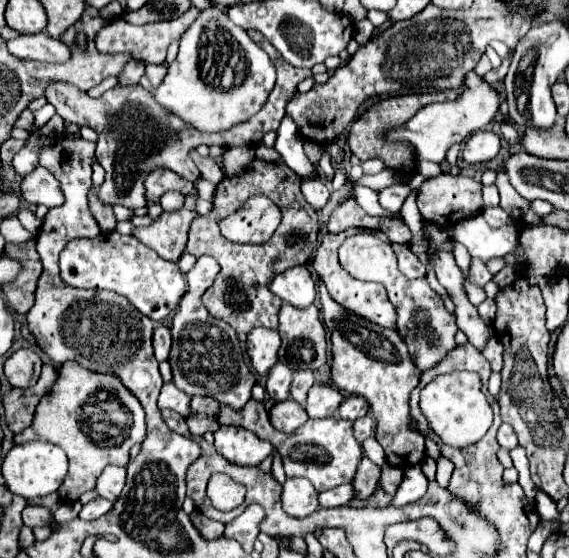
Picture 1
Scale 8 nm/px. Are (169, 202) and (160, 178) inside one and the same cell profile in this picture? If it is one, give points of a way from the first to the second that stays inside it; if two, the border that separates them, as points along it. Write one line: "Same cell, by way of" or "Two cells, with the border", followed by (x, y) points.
Two cells, with the border (159, 202), (160, 198), (166, 192), (169, 191), (181, 192), (185, 197)

